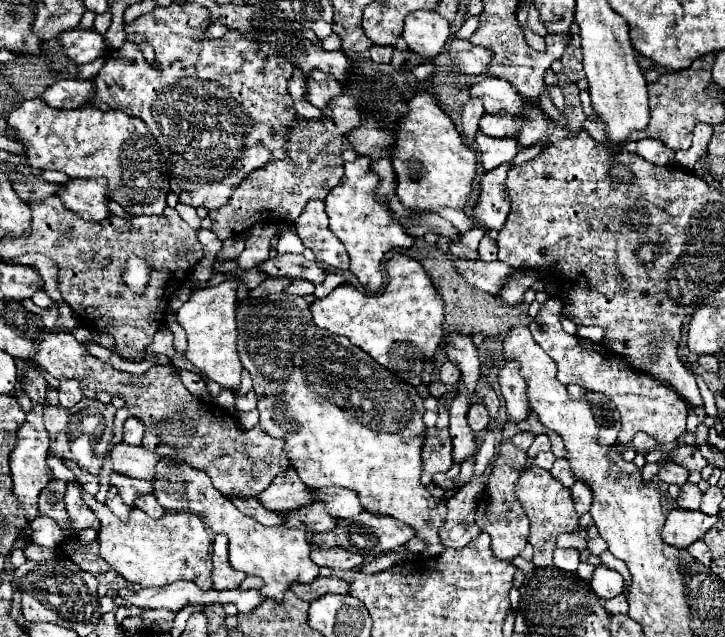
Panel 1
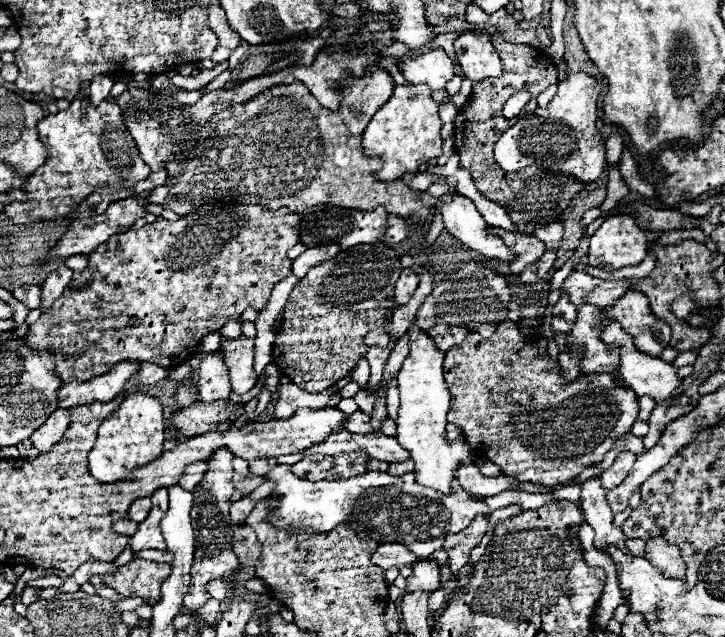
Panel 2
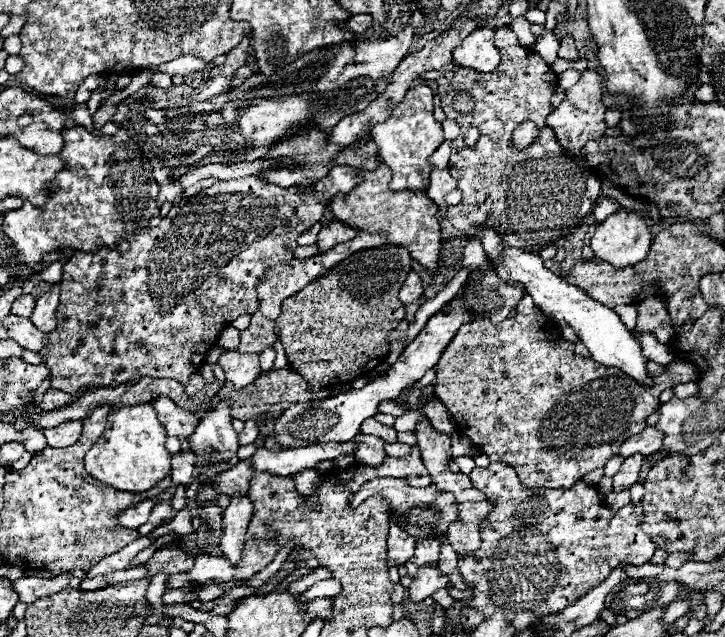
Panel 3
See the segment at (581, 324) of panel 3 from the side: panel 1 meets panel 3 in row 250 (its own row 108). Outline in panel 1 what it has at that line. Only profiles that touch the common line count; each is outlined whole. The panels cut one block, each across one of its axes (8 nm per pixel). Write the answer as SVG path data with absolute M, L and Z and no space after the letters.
M486 76L482 82L478 82L476 86L472 86L470 90L472 98L482 98L484 100L484 108L486 112L508 112L514 116L522 116L522 108L526 104L526 98L520 96L520 92L504 82L498 80L494 76Z

